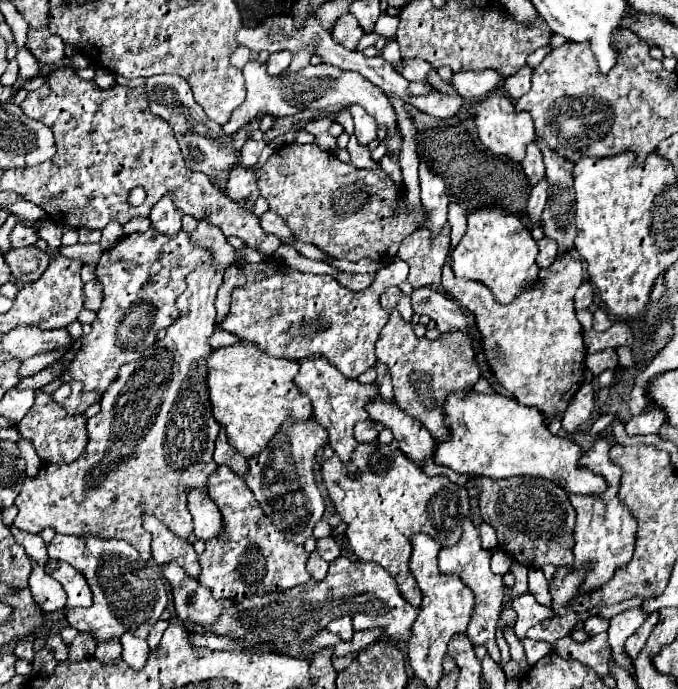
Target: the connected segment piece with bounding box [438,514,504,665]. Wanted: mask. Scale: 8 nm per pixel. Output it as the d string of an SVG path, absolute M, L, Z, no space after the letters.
M470 514L466 516L462 528L464 528L464 532L462 532L460 542L456 542L454 546L448 546L448 548L440 550L440 554L438 554L440 572L444 572L444 574L458 574L462 578L462 582L474 592L476 604L474 604L474 612L472 612L472 618L470 618L466 634L472 640L472 644L486 646L488 654L494 658L496 663L501 665L500 648L496 644L496 636L494 634L496 634L498 614L500 614L502 604L504 604L504 582L502 582L502 576L494 574L490 570L490 556L492 556L492 552L488 552L488 550L484 550L480 546L480 534L474 528L474 522L472 522Z

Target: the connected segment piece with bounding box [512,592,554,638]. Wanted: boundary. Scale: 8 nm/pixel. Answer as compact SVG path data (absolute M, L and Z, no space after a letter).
M530 592L522 594L520 598L516 598L516 600L512 602L512 608L514 608L516 614L518 614L518 620L516 620L516 626L514 626L518 638L524 638L524 636L526 636L526 630L528 630L530 626L538 624L540 620L554 617L552 609L546 608L546 606L540 606L540 604L532 598Z

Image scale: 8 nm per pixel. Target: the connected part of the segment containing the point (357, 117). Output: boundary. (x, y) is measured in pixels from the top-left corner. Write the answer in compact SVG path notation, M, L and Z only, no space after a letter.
M356 104L350 106L350 114L354 118L354 126L356 126L354 134L356 134L358 142L368 146L376 138L376 130L378 130L376 120L362 106L356 106Z

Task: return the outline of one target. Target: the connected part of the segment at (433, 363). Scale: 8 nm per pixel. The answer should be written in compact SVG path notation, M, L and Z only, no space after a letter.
M392 310L390 320L382 328L380 338L376 342L376 358L384 362L390 370L394 402L402 410L412 414L416 420L420 420L436 442L448 440L450 434L448 428L444 426L444 406L442 406L448 392L454 390L468 392L480 378L470 338L466 338L460 330L444 332L438 340L418 338L414 334L412 324L408 324L398 310Z

